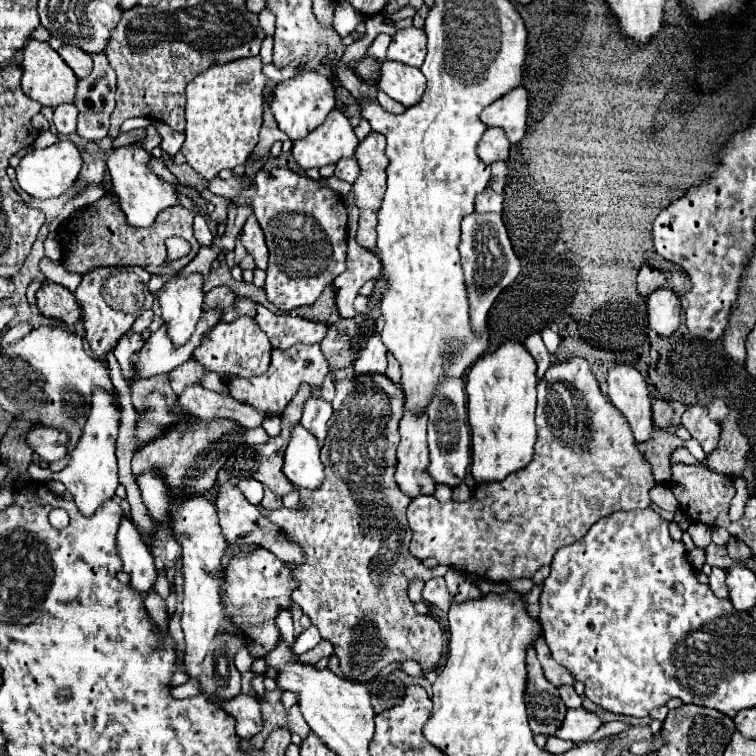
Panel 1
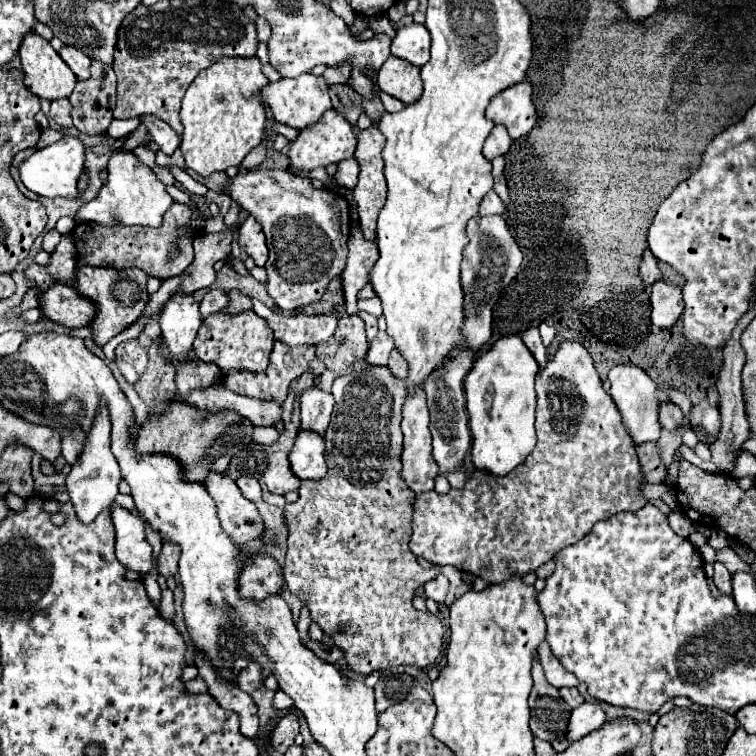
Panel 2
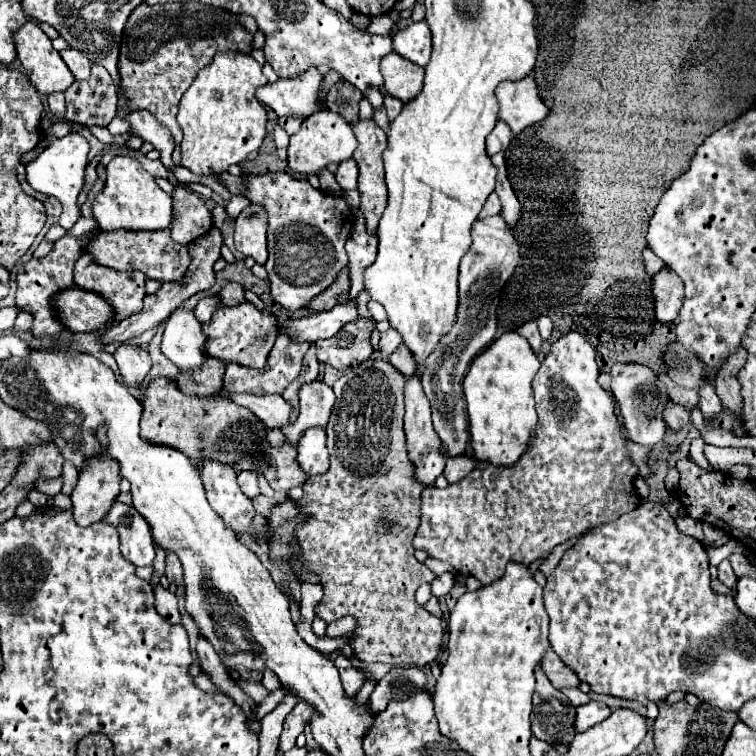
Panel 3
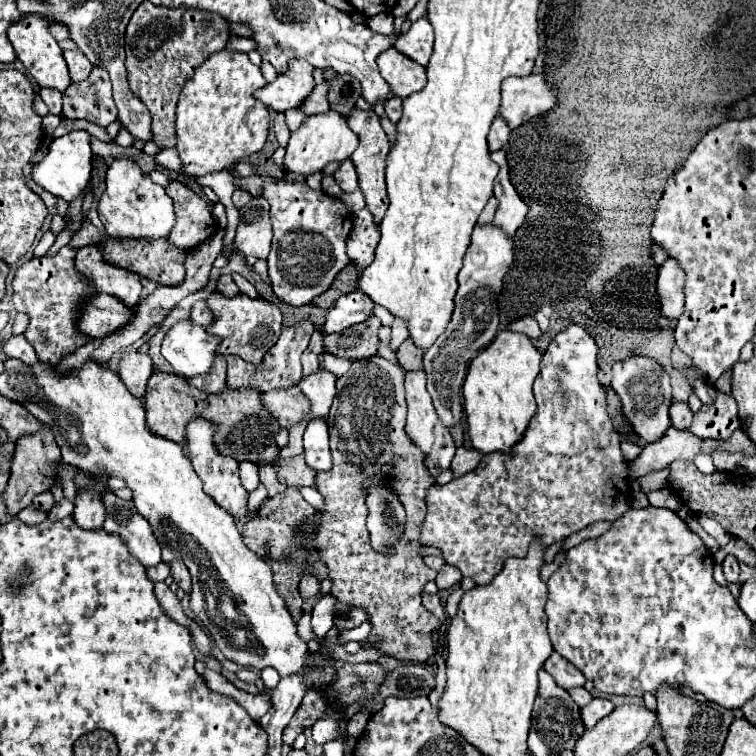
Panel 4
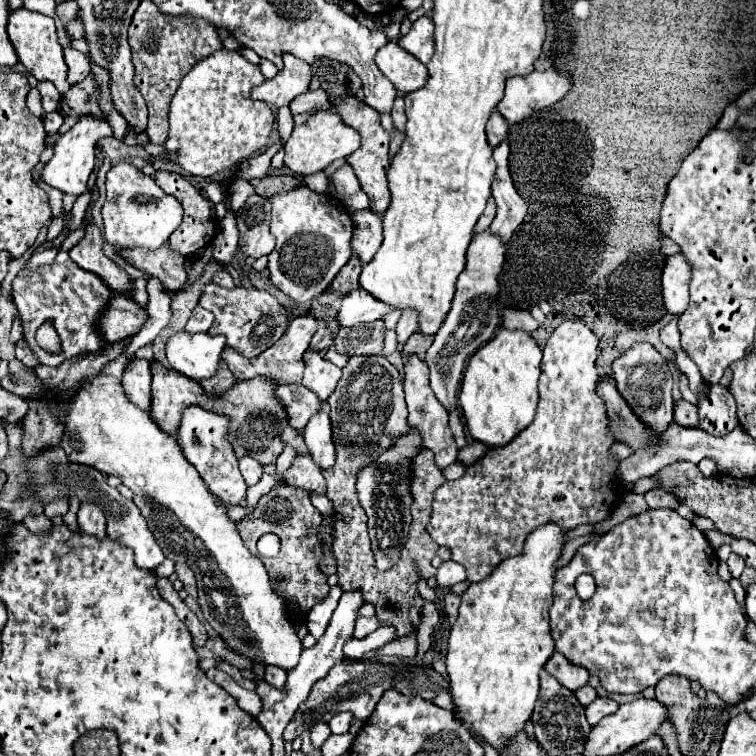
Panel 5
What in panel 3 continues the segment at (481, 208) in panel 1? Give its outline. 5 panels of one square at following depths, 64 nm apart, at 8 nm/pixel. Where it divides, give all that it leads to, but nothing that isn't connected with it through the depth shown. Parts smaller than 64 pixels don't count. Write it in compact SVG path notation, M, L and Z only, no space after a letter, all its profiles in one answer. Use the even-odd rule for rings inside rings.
M492 192L492 194L488 196L488 200L486 200L486 204L484 204L482 212L480 212L480 218L494 216L494 214L500 214L500 210L502 210L502 206L500 206L500 200L498 200L496 192Z

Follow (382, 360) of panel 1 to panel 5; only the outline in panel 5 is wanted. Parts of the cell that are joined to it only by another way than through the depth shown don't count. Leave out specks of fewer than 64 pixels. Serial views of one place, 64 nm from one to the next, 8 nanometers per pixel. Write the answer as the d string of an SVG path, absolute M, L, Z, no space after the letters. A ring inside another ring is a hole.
M402 312L398 324L396 324L396 336L398 336L398 348L404 346L404 342L416 332L416 312Z

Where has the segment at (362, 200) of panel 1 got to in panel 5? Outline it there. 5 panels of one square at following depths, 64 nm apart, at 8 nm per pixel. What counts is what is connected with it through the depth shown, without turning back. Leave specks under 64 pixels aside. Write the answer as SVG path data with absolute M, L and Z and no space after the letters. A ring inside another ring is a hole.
M350 96L350 98L344 98L344 100L338 100L332 104L332 108L336 114L340 114L340 118L352 126L354 130L360 132L362 136L362 144L360 148L348 156L348 164L354 168L358 180L360 180L360 188L368 194L370 198L370 210L376 212L376 214L384 214L388 210L388 204L390 204L390 192L388 192L388 180L386 180L386 172L388 172L388 164L390 164L390 158L394 158L394 154L398 152L402 140L404 140L404 134L394 128L394 132L388 136L388 132L382 128L380 124L380 114L370 108L368 104L364 102L358 102L356 96ZM388 142L390 142L390 156L388 156Z

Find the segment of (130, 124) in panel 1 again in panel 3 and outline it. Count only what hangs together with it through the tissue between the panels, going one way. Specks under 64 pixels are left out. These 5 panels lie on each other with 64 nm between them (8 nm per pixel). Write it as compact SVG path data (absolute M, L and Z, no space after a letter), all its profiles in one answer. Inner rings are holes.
M116 116L107 126L107 129L113 135L124 134L130 130L130 123L119 116Z

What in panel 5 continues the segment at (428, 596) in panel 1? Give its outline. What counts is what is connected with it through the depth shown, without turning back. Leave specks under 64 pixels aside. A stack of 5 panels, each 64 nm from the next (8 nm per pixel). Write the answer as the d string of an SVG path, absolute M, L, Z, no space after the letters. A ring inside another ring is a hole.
M448 560L448 562L442 562L442 566L437 569L436 580L438 580L438 586L450 588L450 586L466 580L466 572L464 572L464 568L460 568L460 564Z

